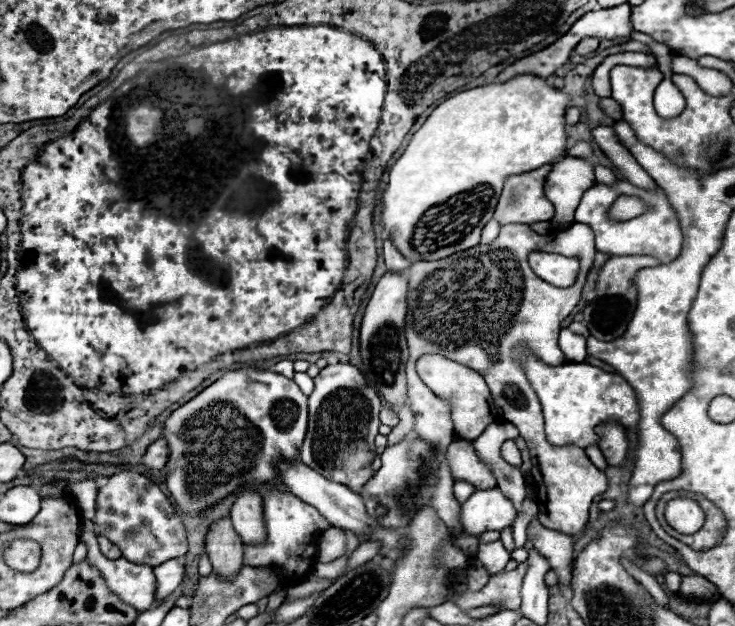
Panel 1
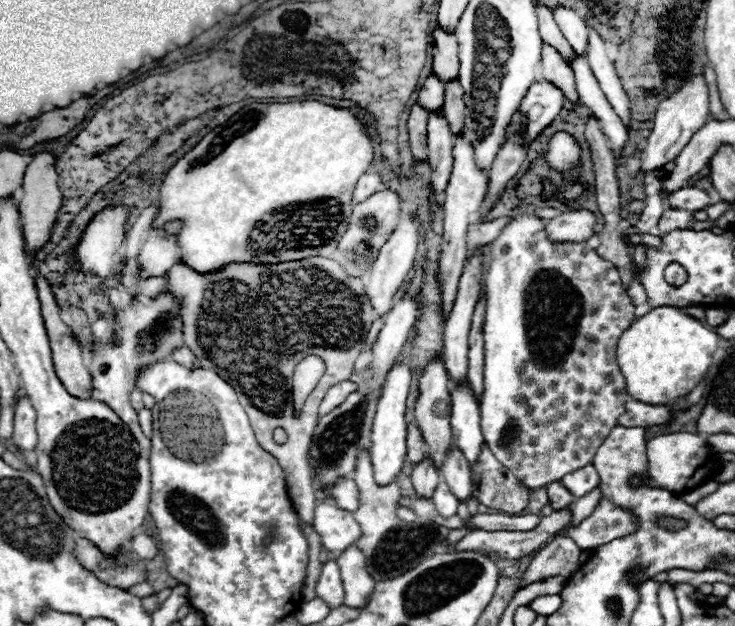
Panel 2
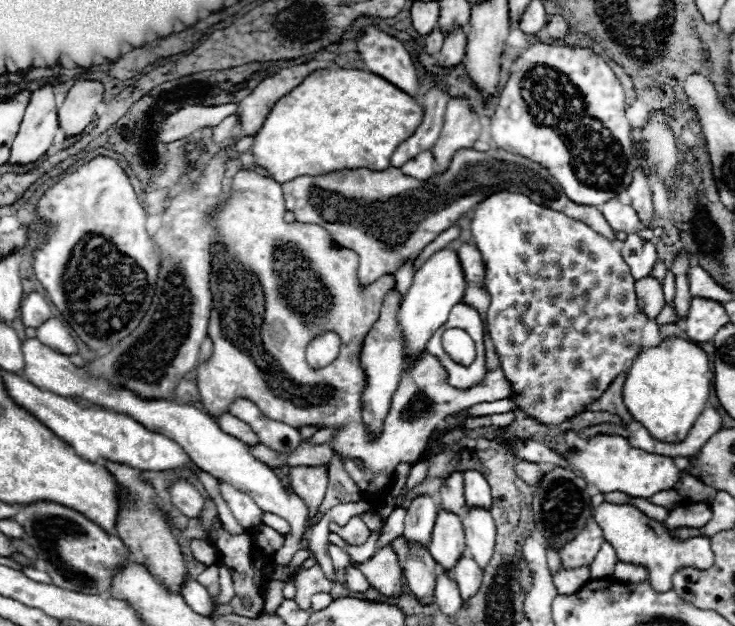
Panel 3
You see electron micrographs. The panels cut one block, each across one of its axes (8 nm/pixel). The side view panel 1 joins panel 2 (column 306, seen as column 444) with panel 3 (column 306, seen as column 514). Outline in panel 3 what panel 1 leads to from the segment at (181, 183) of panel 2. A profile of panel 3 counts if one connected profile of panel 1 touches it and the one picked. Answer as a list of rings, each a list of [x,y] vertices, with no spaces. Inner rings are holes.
[[[316,70],[288,96],[280,98],[258,130],[252,154],[276,182],[296,176],[322,176],[344,168],[382,172],[404,138],[410,138],[424,118],[416,98],[366,70]]]

